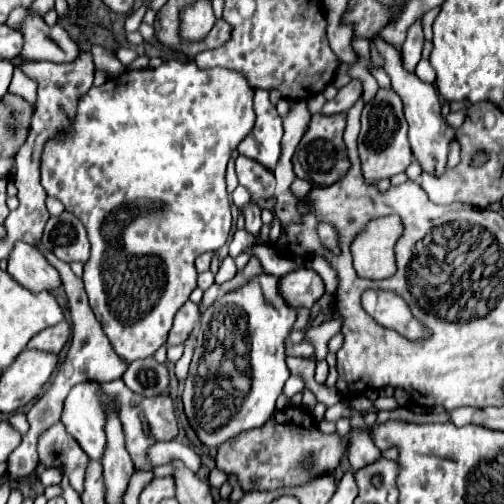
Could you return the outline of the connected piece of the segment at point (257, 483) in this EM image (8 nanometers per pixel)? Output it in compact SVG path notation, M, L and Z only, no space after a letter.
M286 408L274 412L274 416L268 418L264 426L240 432L238 436L220 444L216 454L216 468L226 474L234 472L244 492L298 486L332 472L346 452L348 440L350 436L340 436L338 432L322 434L320 430L312 430L312 418L308 412L302 408Z

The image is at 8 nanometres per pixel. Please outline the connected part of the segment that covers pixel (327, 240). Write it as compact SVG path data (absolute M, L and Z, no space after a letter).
M320 222L316 226L316 232L318 232L318 238L320 242L324 244L326 250L330 250L332 254L340 254L340 244L338 244L338 230L328 224L328 222Z

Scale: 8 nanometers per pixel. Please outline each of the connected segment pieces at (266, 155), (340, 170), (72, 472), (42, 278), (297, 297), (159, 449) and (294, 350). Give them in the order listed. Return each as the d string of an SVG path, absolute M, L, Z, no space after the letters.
M254 90L254 112L256 112L256 124L250 136L246 136L238 152L242 156L248 156L274 172L278 160L280 160L280 140L282 140L282 118L276 112L276 106L268 100L268 90Z
M314 114L310 120L310 126L306 130L306 134L302 136L296 154L292 158L294 162L294 172L298 178L302 180L310 180L312 174L312 186L314 188L324 188L330 186L338 180L344 178L344 174L350 168L350 160L348 160L348 152L342 140L346 128L346 114L334 114L334 116L324 116L324 114Z
M54 424L44 430L38 438L38 454L44 468L58 468L68 476L70 486L82 494L84 488L84 468L88 456L76 444L76 440L66 432L64 424Z
M16 244L8 260L8 274L30 292L54 292L62 286L58 270L44 258L44 254L28 244Z
M300 268L282 278L280 292L292 306L312 308L312 304L324 294L324 282L314 270Z
M174 440L174 442L160 442L160 444L154 444L150 450L148 450L148 458L152 460L154 466L160 466L160 464L170 464L172 460L180 460L186 468L190 468L192 472L198 472L200 470L200 456L186 444Z
M290 340L286 342L286 354L288 356L306 356L306 358L310 358L312 356L312 346L308 344L308 342L300 342L300 344L292 344Z

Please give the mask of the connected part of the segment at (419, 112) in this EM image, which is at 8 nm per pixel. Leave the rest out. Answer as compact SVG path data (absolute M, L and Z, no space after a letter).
M380 32L374 34L372 40L374 40L376 50L384 58L384 70L386 70L386 74L392 80L392 88L398 92L398 96L404 102L404 114L406 114L406 120L410 124L408 138L410 138L410 144L412 144L414 158L420 162L422 168L428 168L428 172L440 172L440 170L444 170L446 168L446 160L448 160L448 144L456 136L456 130L450 128L446 124L446 120L442 118L442 114L440 114L440 98L438 98L434 86L422 82L414 72L408 72L402 66L402 54L400 54L400 50L394 48L390 42L382 40Z

